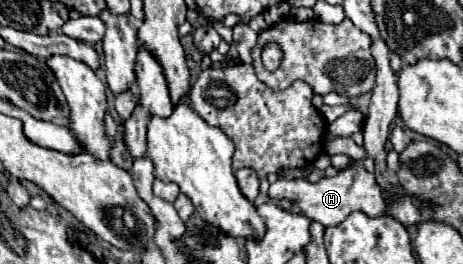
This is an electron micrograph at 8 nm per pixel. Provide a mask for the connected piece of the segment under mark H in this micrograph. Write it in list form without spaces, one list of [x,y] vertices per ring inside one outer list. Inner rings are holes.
[[[351,166],[343,172],[339,172],[333,178],[321,178],[319,182],[311,184],[307,178],[299,178],[299,180],[277,180],[269,186],[269,198],[271,200],[291,200],[293,204],[297,204],[303,214],[315,222],[321,222],[323,226],[337,226],[341,224],[351,212],[361,210],[367,216],[381,216],[381,214],[389,214],[395,220],[399,220],[403,226],[411,226],[411,224],[419,224],[423,222],[421,210],[417,204],[413,204],[411,196],[403,194],[399,188],[391,190],[391,202],[383,200],[381,188],[375,180],[375,174],[367,172],[363,166]]]

